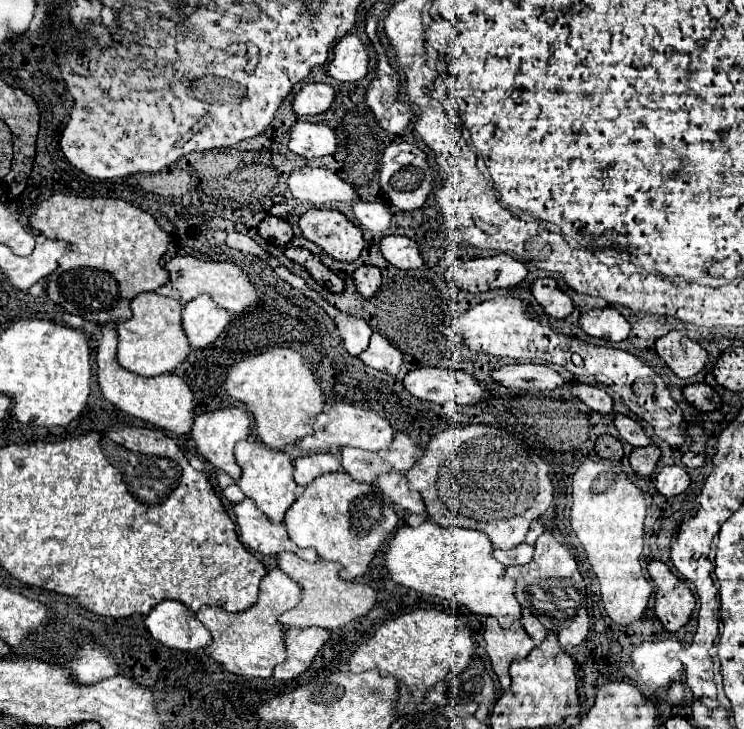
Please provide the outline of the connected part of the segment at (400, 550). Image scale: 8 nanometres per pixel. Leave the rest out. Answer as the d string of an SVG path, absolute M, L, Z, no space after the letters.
M423 521L419 527L401 527L395 531L395 535L389 539L387 549L385 549L385 559L383 567L387 569L389 577L403 587L409 587L419 593L435 595L447 601L455 601L465 605L469 611L477 615L487 615L495 617L503 627L509 627L513 621L521 619L521 605L513 595L513 579L505 577L505 567L491 557L493 545L487 539L485 533L471 531L471 529L449 529L449 527L439 527L433 521Z

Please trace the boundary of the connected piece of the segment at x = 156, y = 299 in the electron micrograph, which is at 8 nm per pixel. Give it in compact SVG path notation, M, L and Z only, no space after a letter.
M139 293L131 301L131 311L133 311L131 319L115 327L119 343L117 345L119 365L143 377L163 375L179 367L191 351L185 331L181 327L181 305L175 299L167 299L157 293Z

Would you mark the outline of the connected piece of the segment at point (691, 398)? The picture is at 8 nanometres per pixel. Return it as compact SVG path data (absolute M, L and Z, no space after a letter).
M705 383L683 387L683 397L689 405L693 405L701 413L711 413L711 411L717 411L721 407L721 399L715 393L715 389L705 385Z

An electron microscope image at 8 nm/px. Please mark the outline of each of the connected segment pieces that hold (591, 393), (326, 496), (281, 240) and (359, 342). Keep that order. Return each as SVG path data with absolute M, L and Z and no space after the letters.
M575 385L571 387L571 395L579 401L583 401L589 409L601 413L601 415L609 415L613 411L613 401L611 397L599 389L599 387L591 387L591 385Z
M327 473L305 487L303 495L287 509L283 523L295 545L311 547L321 559L341 563L339 577L353 581L367 571L377 549L391 537L397 515L377 485L357 483L347 473Z
M273 215L265 217L263 223L259 223L257 233L259 233L263 239L267 239L269 243L277 245L277 247L285 247L285 245L291 241L291 237L293 237L291 225L289 225L285 219L273 217Z
M341 311L335 313L333 321L339 329L339 337L343 341L343 347L349 355L359 355L361 349L365 349L369 345L369 337L373 331L367 325L367 321L359 319L359 317L349 317Z

